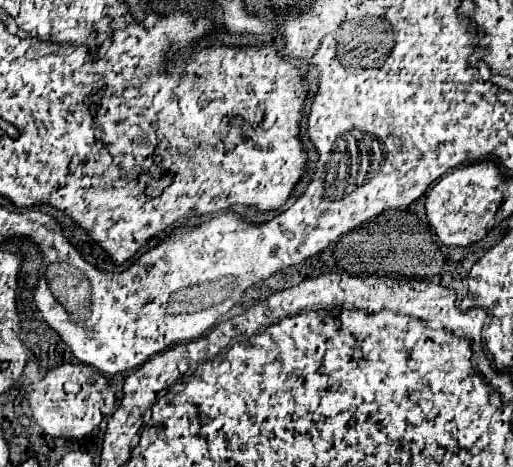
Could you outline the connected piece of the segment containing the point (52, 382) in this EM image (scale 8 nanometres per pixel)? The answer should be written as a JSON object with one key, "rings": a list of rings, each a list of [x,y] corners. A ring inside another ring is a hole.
{"rings":[[[63,364],[49,370],[41,380],[33,384],[29,400],[33,418],[45,430],[45,434],[67,440],[83,438],[93,432],[101,420],[111,418],[117,402],[105,376],[87,364]]]}

